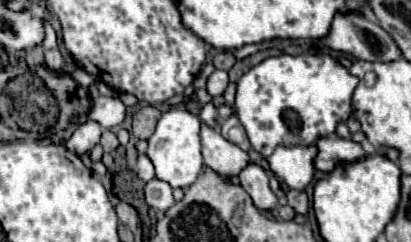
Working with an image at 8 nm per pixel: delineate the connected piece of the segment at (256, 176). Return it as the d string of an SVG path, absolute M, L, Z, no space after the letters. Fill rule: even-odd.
M249 162L241 172L239 172L239 180L241 186L249 192L249 196L253 198L257 208L263 210L271 210L277 204L275 194L269 188L269 176L265 174L265 170L261 166L257 166L255 162Z

